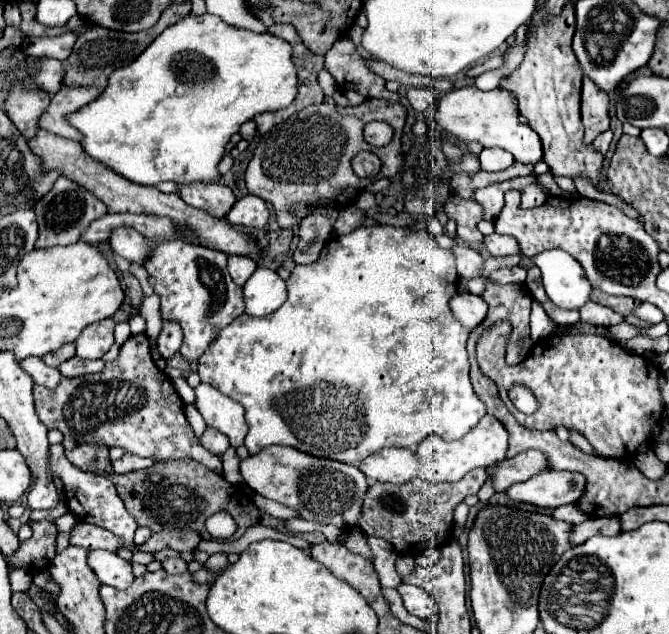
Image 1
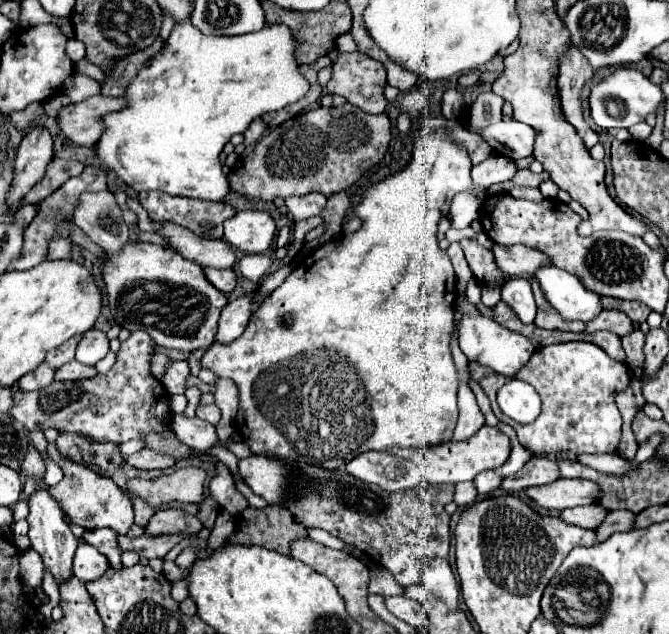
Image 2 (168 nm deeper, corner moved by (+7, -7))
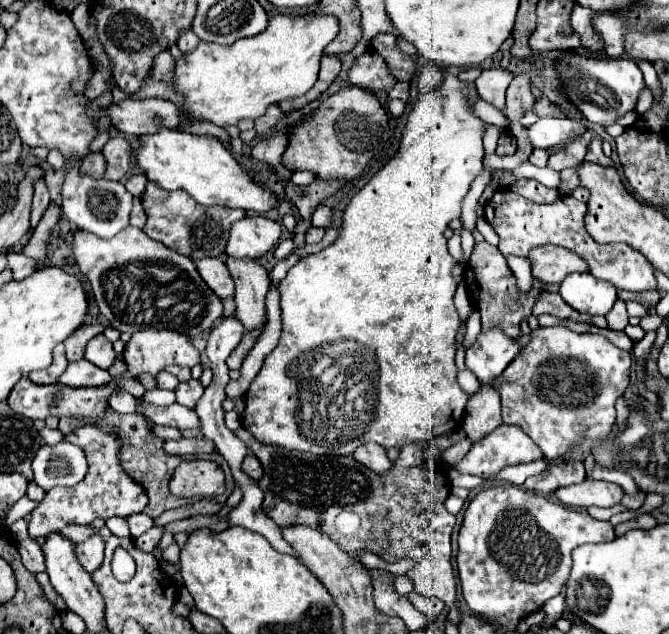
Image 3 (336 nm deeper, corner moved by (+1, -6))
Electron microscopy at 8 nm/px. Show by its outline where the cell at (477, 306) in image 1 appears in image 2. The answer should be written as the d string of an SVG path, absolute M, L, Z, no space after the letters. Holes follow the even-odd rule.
M483 314L463 316L457 324L457 332L459 332L459 346L461 346L463 354L469 358L469 362L479 362L483 366L491 366L497 374L503 374L503 376L515 376L529 362L529 358L535 350L533 344L525 336L499 326L495 320L491 320L489 316L483 316Z

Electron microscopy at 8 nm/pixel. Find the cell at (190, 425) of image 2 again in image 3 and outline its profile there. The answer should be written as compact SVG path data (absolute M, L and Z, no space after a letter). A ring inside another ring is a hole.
M143 397L137 399L137 413L145 415L153 425L167 425L175 429L199 429L199 417L193 409L179 403L173 405L153 405Z

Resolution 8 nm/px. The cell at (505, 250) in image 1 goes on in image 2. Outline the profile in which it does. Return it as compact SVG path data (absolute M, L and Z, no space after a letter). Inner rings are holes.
M493 244L491 252L495 256L499 270L509 276L533 276L537 268L551 264L549 258L545 258L541 252L529 250L521 244L515 244L515 246Z

